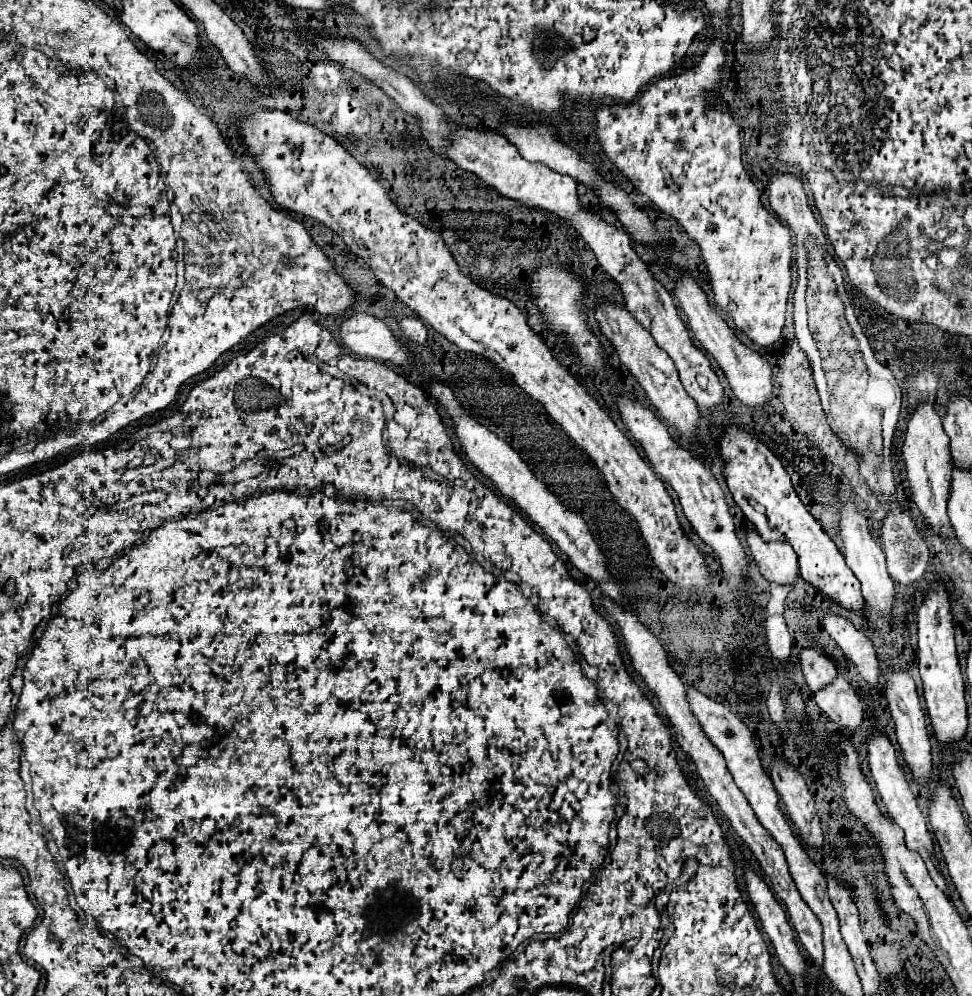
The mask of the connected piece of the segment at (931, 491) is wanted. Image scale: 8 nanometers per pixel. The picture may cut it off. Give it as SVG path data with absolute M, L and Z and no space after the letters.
M919 403L907 423L905 441L901 447L901 455L905 461L907 483L913 493L913 501L923 513L925 521L945 537L953 537L955 531L947 517L947 499L949 499L949 481L951 481L951 453L949 453L949 437L943 431L941 417L929 403Z

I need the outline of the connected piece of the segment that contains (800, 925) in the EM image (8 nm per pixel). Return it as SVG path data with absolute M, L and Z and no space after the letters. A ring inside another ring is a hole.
M605 595L601 597L603 599L603 605L605 609L609 609L611 617L617 621L619 629L621 629L621 635L623 635L623 641L625 641L625 647L627 647L627 653L629 653L629 659L633 663L633 667L639 671L639 675L643 677L643 681L647 683L647 687L657 695L663 711L667 713L667 719L671 721L673 725L673 731L675 731L675 737L677 737L677 743L683 747L685 753L691 755L693 763L697 765L697 773L699 777L703 779L703 783L707 785L709 793L715 797L715 801L719 803L721 811L727 815L727 819L731 821L733 829L739 833L739 837L749 845L749 849L753 851L753 855L757 857L759 865L763 867L765 875L771 879L771 885L777 893L777 897L787 905L787 911L789 911L789 917L791 917L791 923L799 935L799 941L803 943L803 947L807 949L809 957L813 959L813 963L817 965L823 965L823 933L821 933L821 925L819 925L819 919L811 913L811 909L807 909L805 901L799 897L799 891L795 889L795 883L791 879L791 873L789 873L789 867L787 867L787 861L783 857L783 849L779 849L779 845L773 841L773 837L763 829L763 825L757 821L753 809L749 807L747 799L743 797L743 793L739 791L739 787L735 785L731 773L727 771L725 767L725 761L723 761L723 755L719 753L719 749L715 749L711 745L711 741L707 741L707 735L703 733L703 729L699 729L699 721L695 721L695 715L691 713L691 709L687 709L687 693L683 689L683 683L681 679L673 673L669 661L667 661L667 655L663 651L663 647L659 645L659 641L653 637L653 633L643 627L643 623L623 611L619 605L615 605L613 601L609 601Z

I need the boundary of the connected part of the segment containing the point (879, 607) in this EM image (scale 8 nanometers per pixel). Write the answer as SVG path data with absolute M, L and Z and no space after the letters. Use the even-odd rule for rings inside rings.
M851 499L841 507L839 515L841 515L839 517L839 535L841 535L843 545L845 545L843 557L845 557L847 565L851 567L851 571L855 573L855 577L861 581L861 593L863 593L867 605L873 611L889 617L893 601L895 601L895 591L893 591L893 579L889 577L887 567L885 567L885 553L875 543L875 539L871 537L867 517L857 509L857 505Z

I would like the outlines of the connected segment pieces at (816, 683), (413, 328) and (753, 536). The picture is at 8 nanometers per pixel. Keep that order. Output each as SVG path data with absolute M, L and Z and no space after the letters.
M803 647L799 651L799 663L811 691L819 691L837 675L837 667L833 665L833 661L811 647Z
M403 319L401 321L401 329L405 331L405 335L411 339L411 341L415 341L417 345L425 345L425 341L427 341L427 329L425 329L425 325L423 325L423 321L421 319Z
M747 529L745 537L761 575L769 583L795 583L799 577L799 563L795 551L791 545L787 545L787 541L763 541L755 529Z

